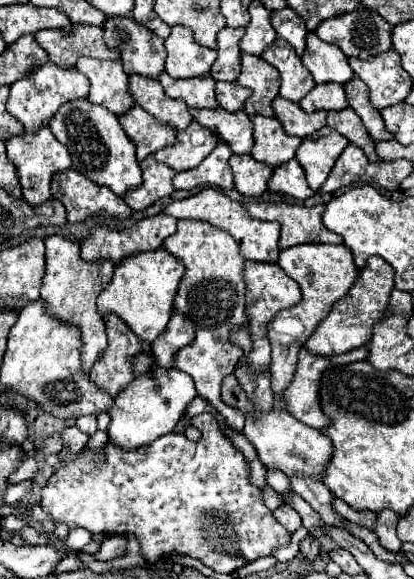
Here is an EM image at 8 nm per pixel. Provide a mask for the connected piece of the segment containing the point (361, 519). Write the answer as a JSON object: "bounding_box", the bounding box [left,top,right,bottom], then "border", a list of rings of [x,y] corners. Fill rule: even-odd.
{"bounding_box":[333,499,377,529],"border":[[[333,499],[333,507],[337,507],[337,511],[339,511],[339,515],[345,515],[345,519],[349,519],[351,523],[357,523],[357,525],[361,525],[361,527],[367,527],[367,529],[373,529],[373,525],[375,525],[375,519],[377,519],[377,515],[373,513],[373,511],[355,511],[355,509],[351,509],[349,505],[345,505],[341,499]]]}

